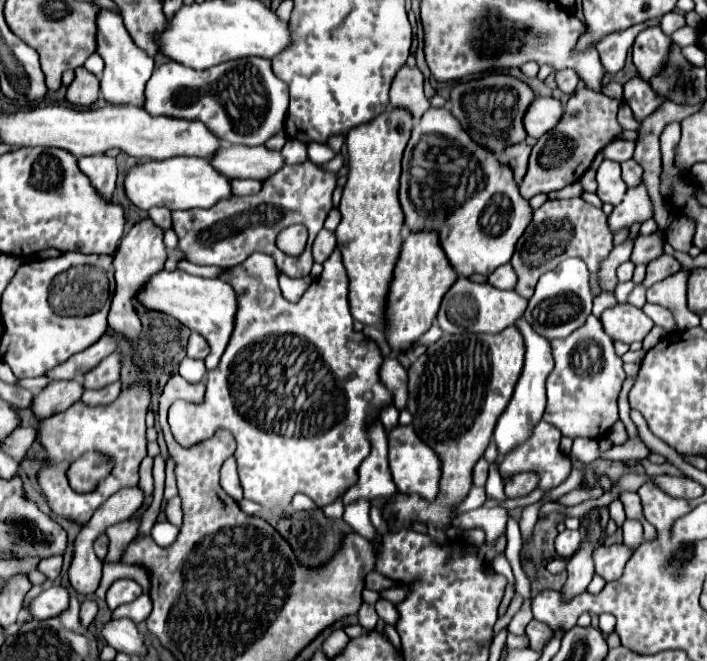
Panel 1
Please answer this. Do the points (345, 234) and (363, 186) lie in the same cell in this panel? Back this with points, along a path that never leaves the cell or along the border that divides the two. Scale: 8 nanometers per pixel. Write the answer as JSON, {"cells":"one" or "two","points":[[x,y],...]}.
{"cells":"one","points":[[351,234]]}

